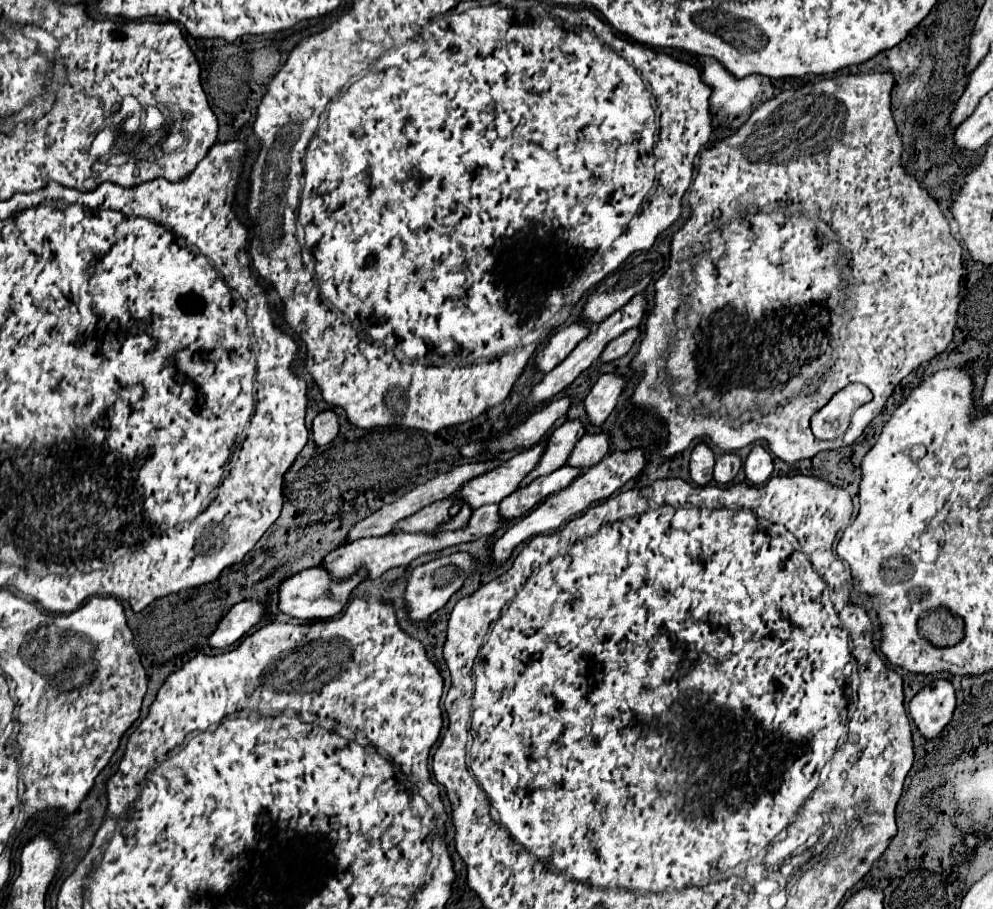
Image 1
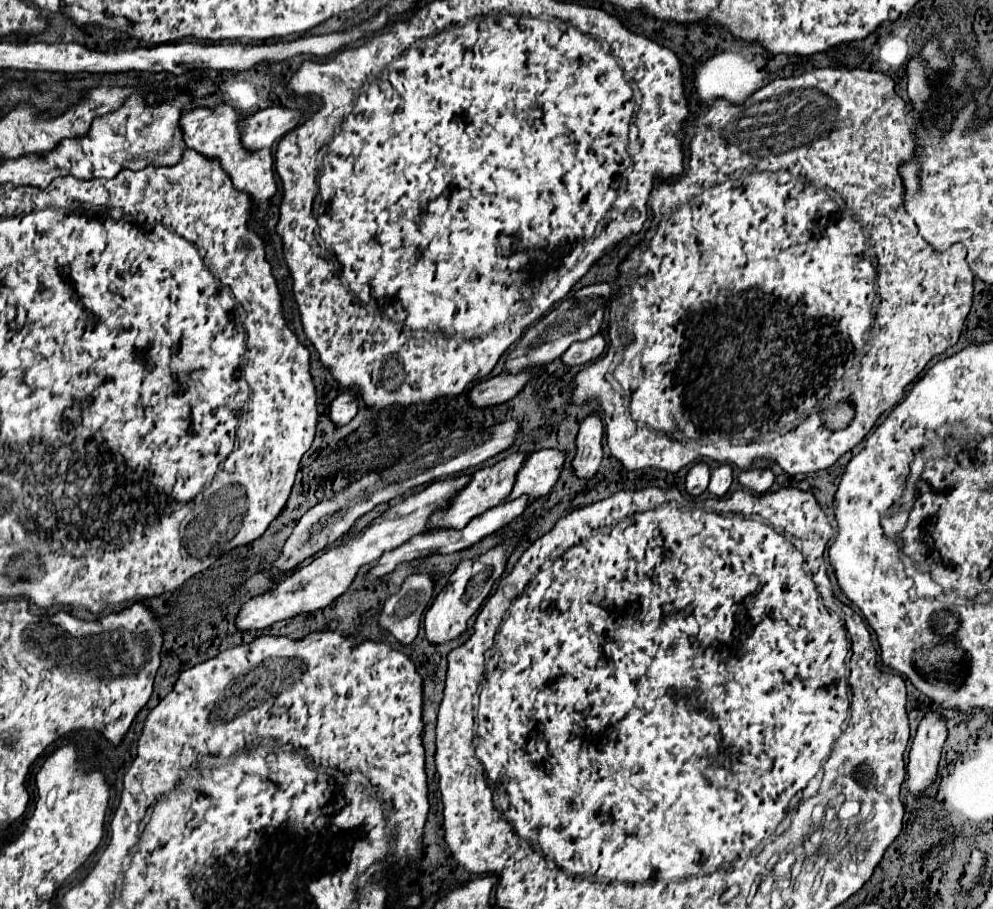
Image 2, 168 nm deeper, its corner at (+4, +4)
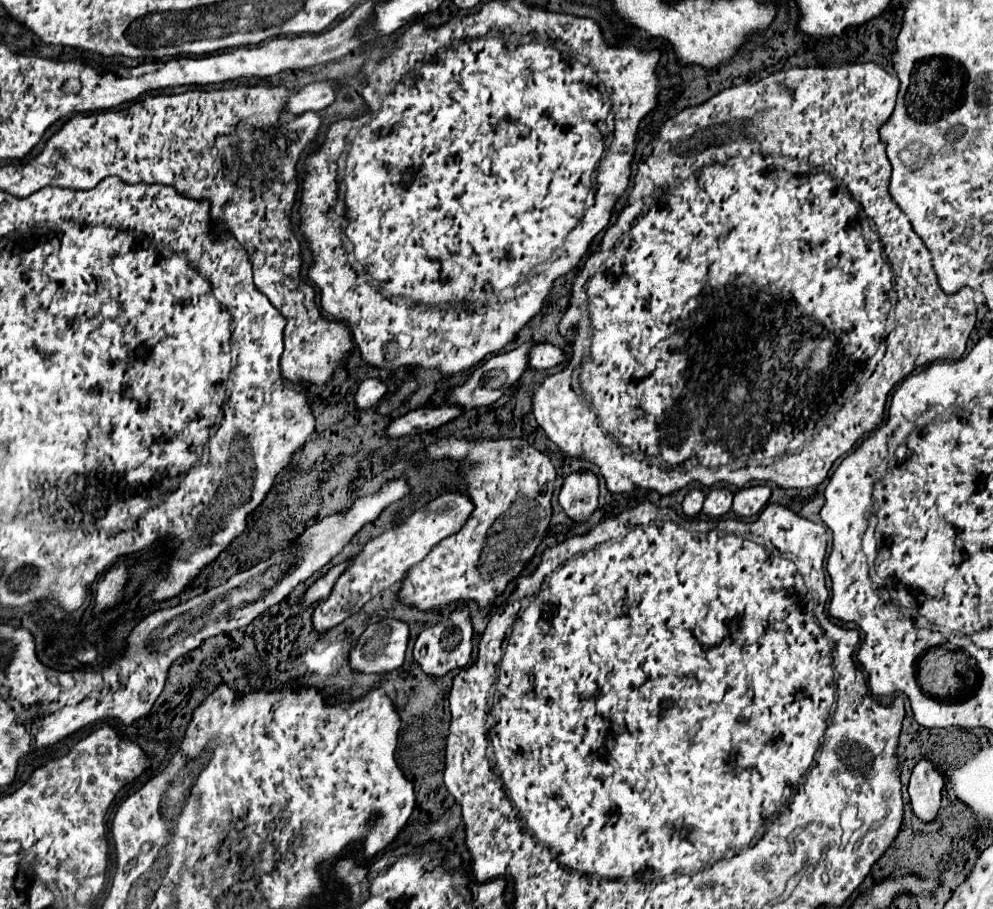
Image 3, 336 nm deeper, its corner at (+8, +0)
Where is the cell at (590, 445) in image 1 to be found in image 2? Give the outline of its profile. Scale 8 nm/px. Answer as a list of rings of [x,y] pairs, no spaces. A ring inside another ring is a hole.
[[[542,449],[532,453],[524,463],[524,467],[518,471],[516,485],[508,499],[516,499],[522,493],[528,493],[532,495],[534,501],[546,495],[552,489],[552,485],[558,481],[564,461],[566,461],[566,451]]]

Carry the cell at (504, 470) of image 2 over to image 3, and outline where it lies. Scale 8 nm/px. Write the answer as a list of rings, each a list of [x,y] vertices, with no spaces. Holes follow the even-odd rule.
[[[452,493],[452,495],[444,495],[442,499],[434,499],[426,511],[412,515],[412,519],[402,523],[402,527],[390,529],[390,531],[374,537],[364,547],[364,551],[348,565],[348,569],[336,579],[336,585],[334,585],[330,597],[320,601],[314,607],[312,629],[318,635],[324,635],[326,631],[334,629],[344,619],[348,619],[348,615],[358,613],[370,599],[374,599],[376,595],[380,595],[382,591],[386,591],[394,583],[398,583],[402,579],[402,575],[412,565],[420,563],[420,559],[424,559],[428,555],[428,551],[440,539],[456,533],[464,525],[464,519],[468,519],[470,513],[472,513],[472,503],[464,495]]]

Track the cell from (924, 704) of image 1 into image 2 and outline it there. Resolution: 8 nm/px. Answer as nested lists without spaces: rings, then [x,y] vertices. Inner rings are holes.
[[[940,711],[924,713],[912,741],[908,763],[908,789],[914,795],[922,793],[936,777],[936,767],[946,735],[946,717]]]

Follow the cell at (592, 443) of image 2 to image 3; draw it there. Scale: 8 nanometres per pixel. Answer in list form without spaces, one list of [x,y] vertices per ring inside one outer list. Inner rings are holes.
[[[590,471],[566,477],[560,491],[560,507],[574,523],[586,523],[598,509],[598,479]]]

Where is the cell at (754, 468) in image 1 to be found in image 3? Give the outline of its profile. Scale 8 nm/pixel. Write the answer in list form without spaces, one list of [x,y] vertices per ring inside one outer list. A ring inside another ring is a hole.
[[[748,487],[744,491],[734,493],[734,505],[732,511],[736,513],[738,519],[750,519],[762,511],[762,507],[770,499],[770,489],[768,487]]]

